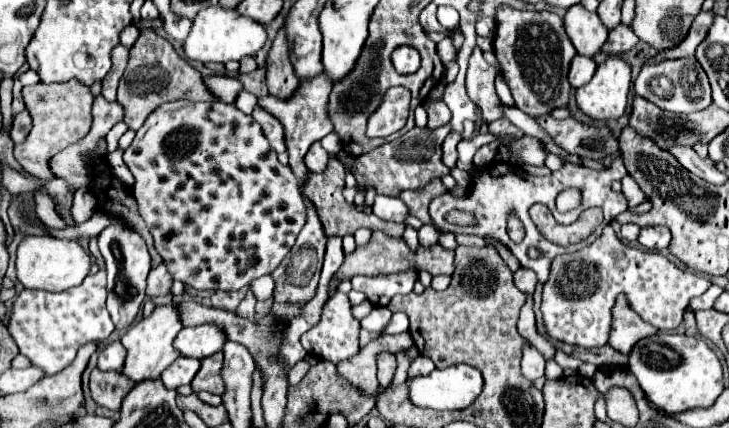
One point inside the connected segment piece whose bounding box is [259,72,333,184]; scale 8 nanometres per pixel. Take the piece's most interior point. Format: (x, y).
(305, 118)

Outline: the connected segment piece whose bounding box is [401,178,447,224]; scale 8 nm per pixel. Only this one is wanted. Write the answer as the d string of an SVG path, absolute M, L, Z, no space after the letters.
M435 178L435 180L431 180L425 188L421 188L421 190L405 190L405 192L401 192L401 200L409 206L409 212L411 212L413 216L417 216L423 224L431 224L429 212L427 212L429 202L431 202L435 196L445 194L445 192L447 192L447 188L441 184L439 178Z

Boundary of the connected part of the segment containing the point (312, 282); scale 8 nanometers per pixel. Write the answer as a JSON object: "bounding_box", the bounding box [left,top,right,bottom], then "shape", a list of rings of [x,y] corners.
{"bounding_box":[271,198,327,304],"shape":[[[305,198],[305,204],[307,204],[307,224],[299,232],[297,242],[291,248],[289,256],[271,274],[273,280],[275,280],[273,298],[279,304],[307,304],[317,292],[317,280],[319,280],[319,272],[321,272],[321,264],[323,264],[327,238],[325,238],[325,232],[321,228],[321,222],[319,222],[319,216],[315,212],[315,206],[307,198]]]}

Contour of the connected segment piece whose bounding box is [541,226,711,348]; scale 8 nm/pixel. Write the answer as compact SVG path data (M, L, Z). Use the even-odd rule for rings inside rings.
M605 226L603 234L593 244L573 254L553 258L551 280L545 284L541 304L547 334L581 348L605 346L613 322L611 308L619 294L623 294L629 300L629 308L651 326L659 330L675 330L683 322L683 312L687 310L689 300L711 286L710 276L695 272L685 264L681 269L656 251L629 248L617 238L611 226Z

